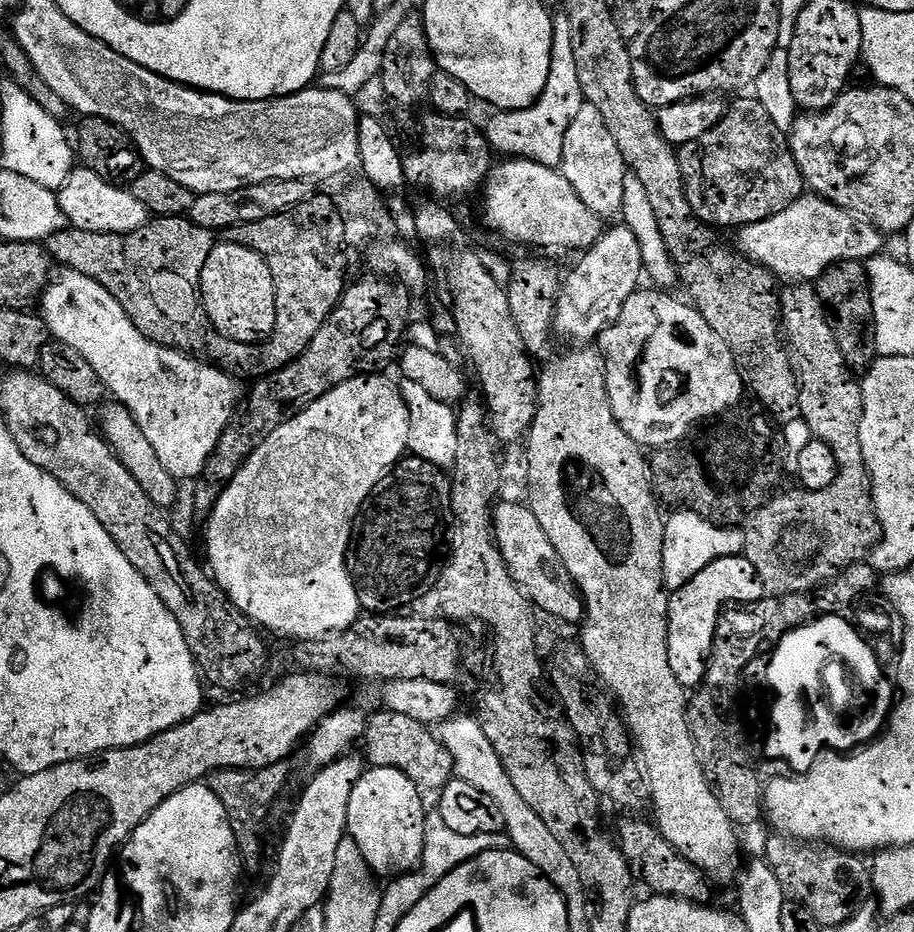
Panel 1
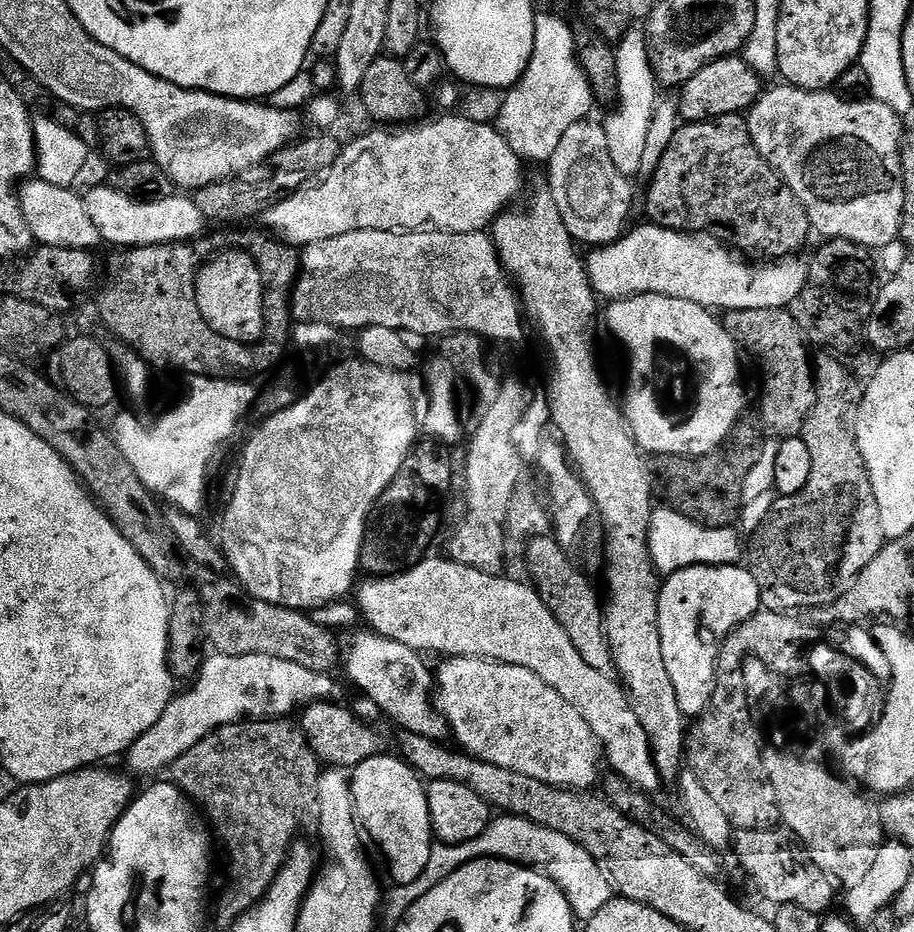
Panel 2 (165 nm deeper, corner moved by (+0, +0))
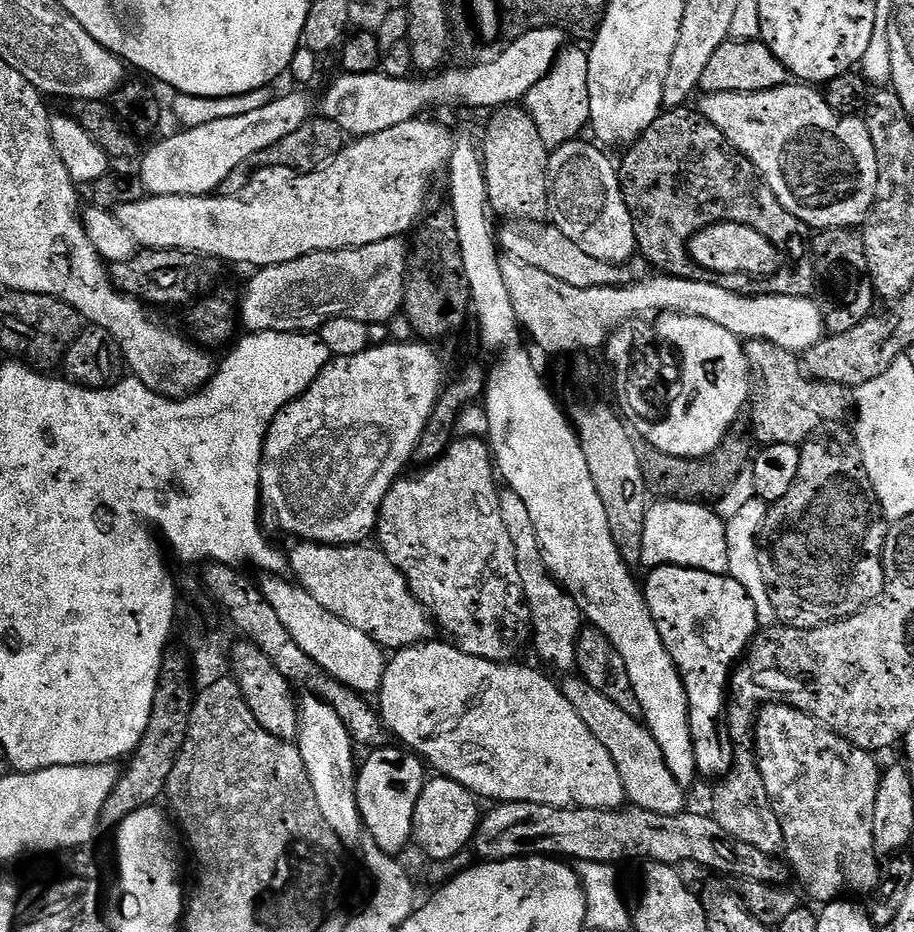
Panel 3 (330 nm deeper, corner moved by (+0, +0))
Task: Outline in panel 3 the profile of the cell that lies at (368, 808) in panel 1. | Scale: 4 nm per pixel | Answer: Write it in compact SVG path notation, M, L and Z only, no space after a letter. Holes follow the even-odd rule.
M385 746L369 751L368 757L363 757L362 763L358 768L356 777L356 797L358 798L358 810L360 811L360 823L363 831L378 842L378 846L386 852L400 854L407 844L412 840L412 827L414 826L414 810L418 806L418 798L422 794L426 783L424 776L425 761L411 751L403 747Z

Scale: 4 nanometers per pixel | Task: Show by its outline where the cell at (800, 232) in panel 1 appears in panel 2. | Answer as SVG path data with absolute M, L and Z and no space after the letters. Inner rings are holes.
M643 222L636 229L625 231L620 239L607 246L596 246L586 256L588 281L597 297L605 301L625 300L642 294L662 294L666 298L682 298L709 310L721 308L721 313L738 310L787 309L799 301L808 282L808 265L800 258L785 258L775 262L745 262L731 247L725 246L716 237L695 232L675 232L659 228L651 222Z

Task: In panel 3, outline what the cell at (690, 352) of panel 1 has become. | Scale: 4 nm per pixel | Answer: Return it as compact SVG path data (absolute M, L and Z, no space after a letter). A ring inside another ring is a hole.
M666 312L655 317L660 324L660 332L664 332L664 336L668 336L668 340L676 340L676 344L680 344L680 348L684 348L684 360L688 360L688 372L684 372L684 392L680 392L680 404L676 404L676 412L672 412L672 420L668 420L668 424L660 424L660 428L644 428L645 441L652 443L651 447L657 452L664 452L667 456L686 456L695 458L697 456L705 456L710 454L722 442L722 438L728 432L729 428L737 423L736 415L740 411L745 411L746 405L750 400L750 377L748 374L748 363L746 362L746 354L744 353L744 344L739 336L730 334L730 330L722 330L722 326L718 326L718 322L706 322L706 318L694 318L693 316L683 316L677 312Z

